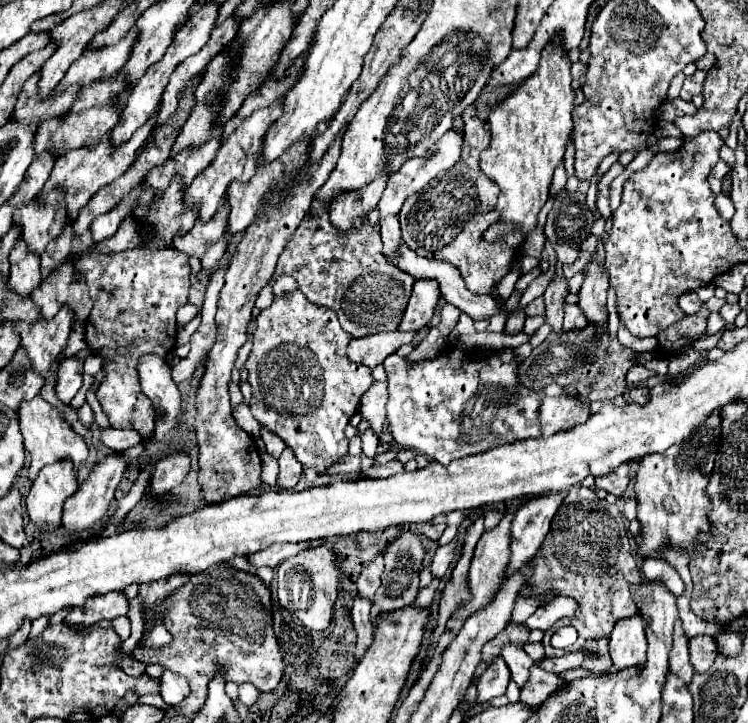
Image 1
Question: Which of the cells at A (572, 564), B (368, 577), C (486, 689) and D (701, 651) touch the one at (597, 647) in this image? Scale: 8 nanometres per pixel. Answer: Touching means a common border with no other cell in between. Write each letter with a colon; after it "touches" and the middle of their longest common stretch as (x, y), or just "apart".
A: touches (593, 638)
B: apart
C: apart
D: apart

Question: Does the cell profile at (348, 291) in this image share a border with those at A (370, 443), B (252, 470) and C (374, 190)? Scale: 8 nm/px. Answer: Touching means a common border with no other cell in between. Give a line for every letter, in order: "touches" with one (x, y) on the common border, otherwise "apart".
A: apart
B: touches (289, 239)
C: touches (351, 227)

